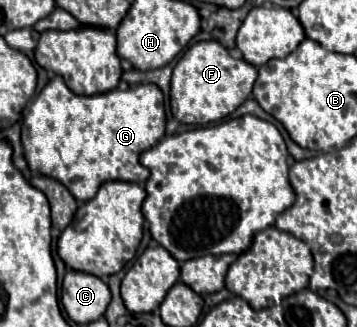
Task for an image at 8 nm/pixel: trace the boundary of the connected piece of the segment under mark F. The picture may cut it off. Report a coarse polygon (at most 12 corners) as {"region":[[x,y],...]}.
{"region":[[215,40],[171,76],[171,114],[205,126],[239,108],[257,68]]}

